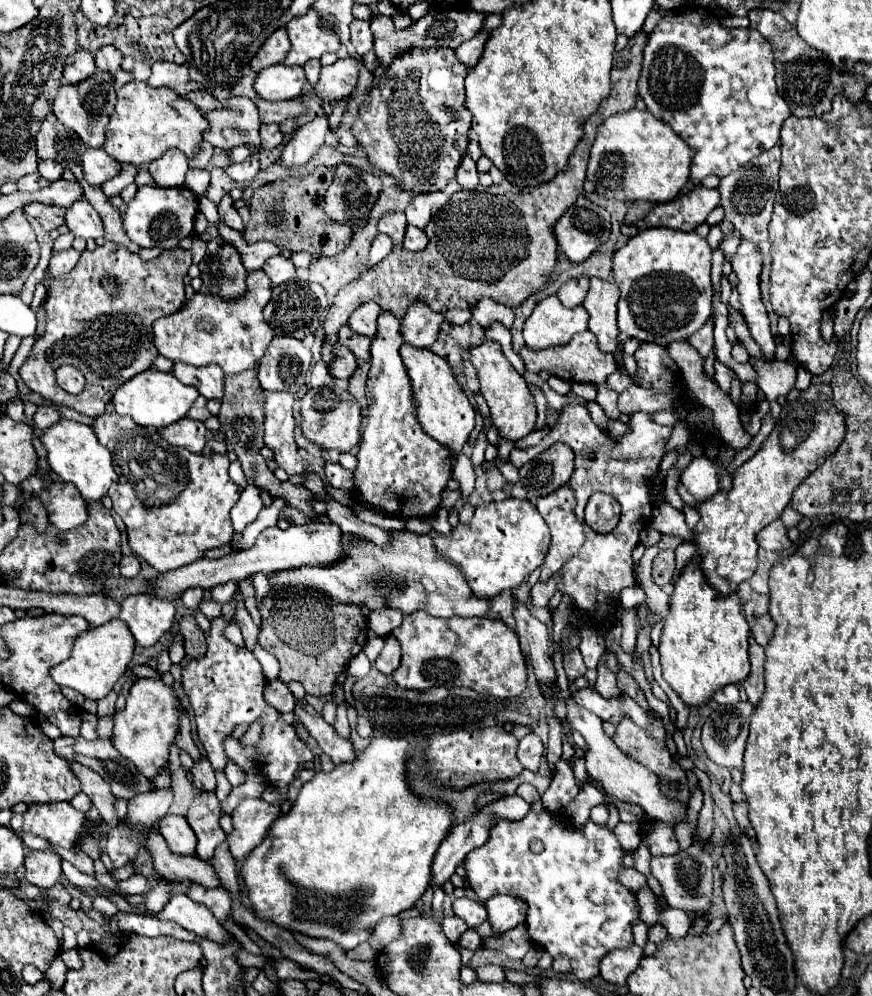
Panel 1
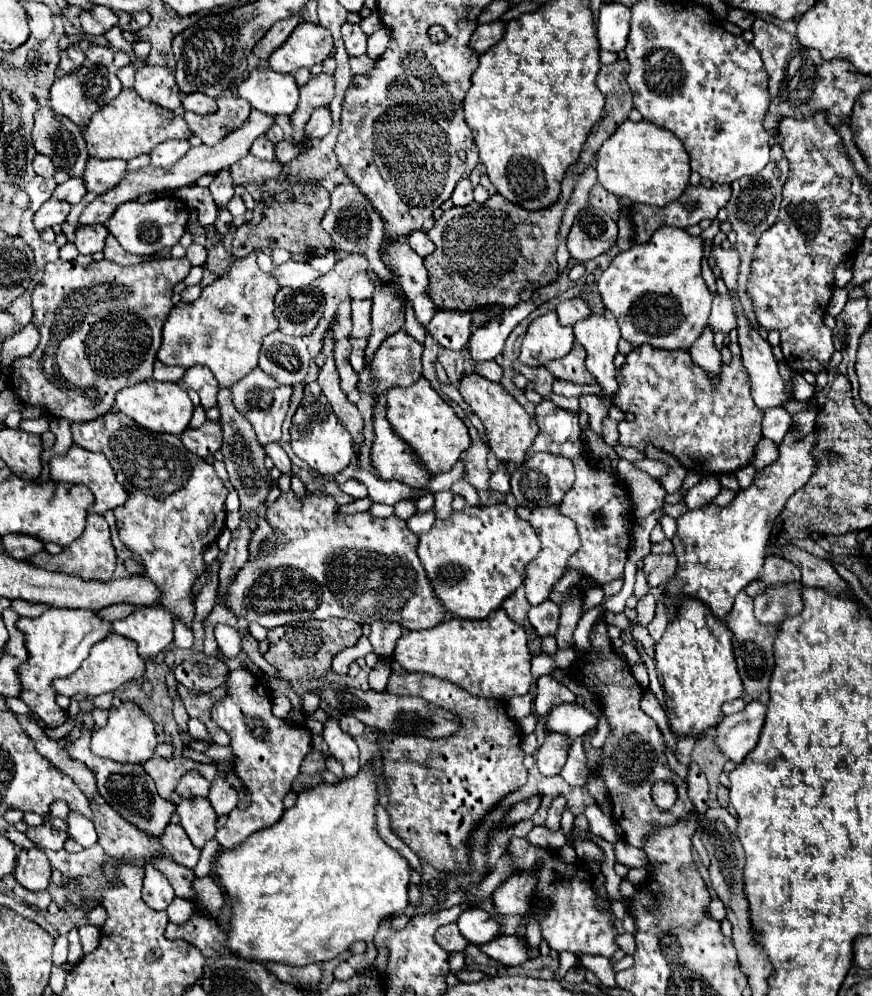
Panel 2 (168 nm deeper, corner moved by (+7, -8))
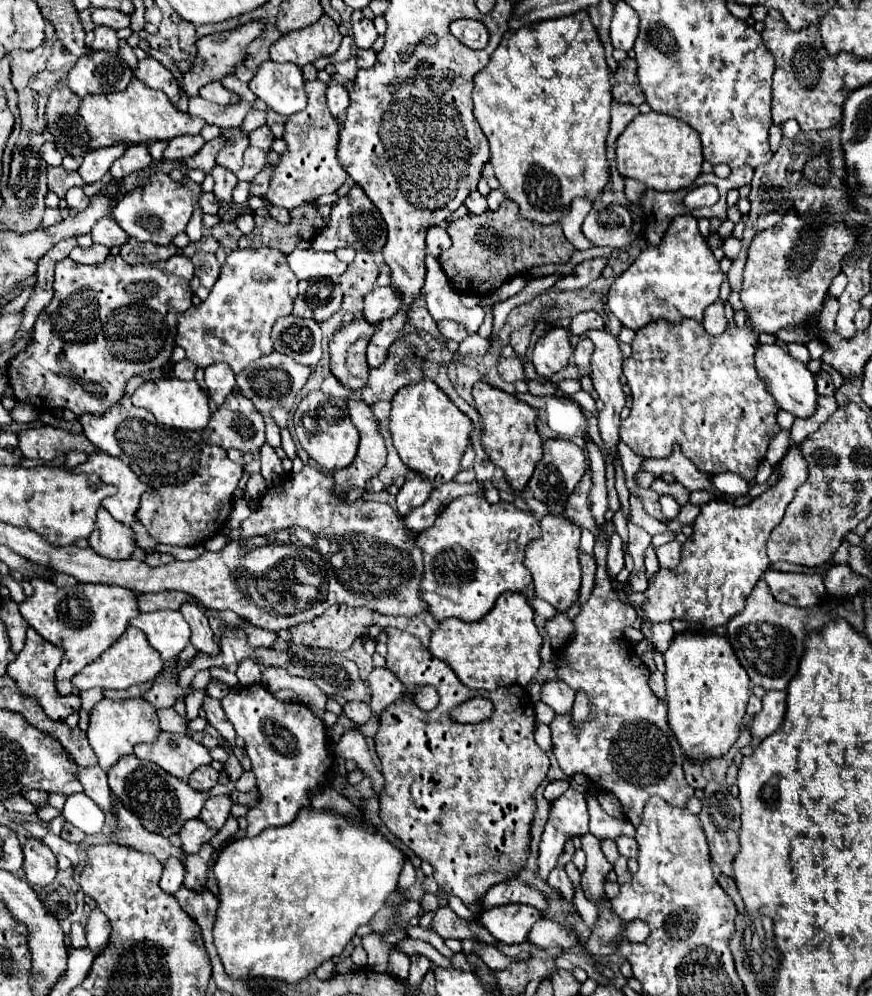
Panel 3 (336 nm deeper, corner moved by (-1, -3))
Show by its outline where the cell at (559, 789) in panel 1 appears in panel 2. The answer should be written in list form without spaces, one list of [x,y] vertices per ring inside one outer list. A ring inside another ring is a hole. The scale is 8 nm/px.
[[[564,703],[552,708],[552,712],[546,718],[546,726],[552,732],[564,734],[572,746],[574,740],[578,740],[596,726],[596,716],[582,704]]]

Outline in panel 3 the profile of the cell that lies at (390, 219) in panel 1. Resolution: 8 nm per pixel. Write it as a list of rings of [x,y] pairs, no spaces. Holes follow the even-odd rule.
[[[432,255],[426,257],[426,269],[428,273],[424,283],[424,299],[426,299],[430,315],[436,321],[452,319],[460,323],[470,335],[474,335],[484,321],[482,307],[476,305],[474,309],[468,309],[462,305],[460,295],[452,291],[452,283],[448,283],[448,277],[444,275],[436,257]]]

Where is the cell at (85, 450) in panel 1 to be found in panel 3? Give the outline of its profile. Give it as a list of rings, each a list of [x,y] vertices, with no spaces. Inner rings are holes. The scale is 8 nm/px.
[[[92,453],[88,455],[88,461],[74,467],[74,471],[96,473],[104,483],[116,485],[118,493],[114,497],[104,499],[104,509],[110,511],[110,515],[120,523],[132,525],[138,521],[136,511],[140,507],[140,497],[142,493],[152,489],[146,483],[142,483],[128,465],[106,453]]]

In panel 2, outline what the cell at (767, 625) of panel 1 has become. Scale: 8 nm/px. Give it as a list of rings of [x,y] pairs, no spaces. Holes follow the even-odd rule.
[[[800,582],[786,584],[782,588],[768,588],[762,596],[754,600],[754,616],[760,624],[776,626],[788,616],[796,616],[802,610]]]

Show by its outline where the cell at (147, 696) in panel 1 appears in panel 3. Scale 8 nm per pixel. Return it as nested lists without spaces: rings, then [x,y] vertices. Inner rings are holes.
[[[102,699],[90,713],[90,727],[88,727],[88,739],[90,745],[98,757],[98,765],[108,771],[122,755],[132,753],[136,743],[152,743],[160,733],[158,717],[152,705],[148,705],[144,699],[124,699],[124,701],[112,701]]]

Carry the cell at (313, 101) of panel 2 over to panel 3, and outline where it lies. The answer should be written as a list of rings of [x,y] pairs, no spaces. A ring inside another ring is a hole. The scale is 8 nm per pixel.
[[[320,79],[306,81],[306,95],[308,105],[304,111],[290,115],[284,125],[284,141],[286,151],[280,155],[280,163],[274,165],[274,173],[270,177],[270,189],[266,193],[266,201],[272,205],[286,207],[288,211],[304,205],[314,203],[320,195],[336,193],[340,185],[344,185],[348,173],[336,159],[336,145],[338,145],[338,129],[340,121],[330,115],[326,105],[326,83]]]

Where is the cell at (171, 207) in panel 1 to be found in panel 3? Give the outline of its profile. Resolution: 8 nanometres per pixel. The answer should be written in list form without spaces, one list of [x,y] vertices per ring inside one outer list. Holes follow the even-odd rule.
[[[156,175],[148,187],[136,187],[136,191],[128,191],[128,195],[120,197],[114,207],[116,223],[138,241],[150,241],[158,245],[168,245],[172,239],[182,233],[194,213],[194,207],[200,197],[200,185],[184,179],[172,181],[170,175]]]

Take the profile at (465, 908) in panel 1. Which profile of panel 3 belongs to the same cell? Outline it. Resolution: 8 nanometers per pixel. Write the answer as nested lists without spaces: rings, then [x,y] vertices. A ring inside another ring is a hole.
[[[524,903],[500,905],[482,913],[478,919],[502,943],[526,943],[532,925],[540,919],[536,907]]]

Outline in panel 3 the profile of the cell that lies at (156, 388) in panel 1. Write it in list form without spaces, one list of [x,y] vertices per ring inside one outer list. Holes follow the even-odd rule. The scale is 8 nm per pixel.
[[[176,377],[142,383],[134,391],[132,403],[136,407],[148,409],[158,419],[158,423],[168,425],[168,427],[176,427],[176,429],[188,429],[188,431],[202,431],[208,425],[208,419],[212,415],[210,399],[200,389],[200,385],[196,381],[182,381],[182,379],[176,379]]]

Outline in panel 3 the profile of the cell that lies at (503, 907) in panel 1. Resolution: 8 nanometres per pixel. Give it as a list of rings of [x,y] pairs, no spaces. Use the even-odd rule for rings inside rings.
[[[568,789],[564,795],[552,801],[552,811],[540,843],[540,877],[548,877],[556,865],[556,857],[560,857],[564,849],[564,843],[580,837],[582,833],[588,833],[586,797],[576,789]]]

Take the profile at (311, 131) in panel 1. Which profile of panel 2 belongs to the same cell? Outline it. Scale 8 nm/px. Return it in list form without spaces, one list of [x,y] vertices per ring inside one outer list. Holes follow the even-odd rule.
[[[318,108],[306,124],[306,140],[314,142],[324,138],[332,130],[332,116],[328,108]]]

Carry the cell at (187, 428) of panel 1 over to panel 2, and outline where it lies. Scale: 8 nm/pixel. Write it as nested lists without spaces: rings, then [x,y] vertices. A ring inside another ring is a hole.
[[[206,422],[202,428],[186,428],[180,434],[180,440],[188,452],[206,458],[220,450],[222,446],[222,430],[218,422]]]

